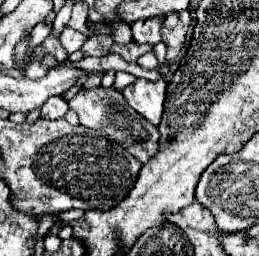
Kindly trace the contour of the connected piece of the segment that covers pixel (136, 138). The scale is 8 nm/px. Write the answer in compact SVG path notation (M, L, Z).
M81 87L73 99L67 101L69 107L79 115L79 121L83 127L89 129L103 129L113 141L121 141L121 145L135 155L137 159L141 159L141 163L147 163L149 157L153 157L157 153L157 141L159 141L159 131L155 125L151 125L149 121L145 121L141 115L137 115L137 111L133 111L127 103L121 91L117 91L115 87Z

